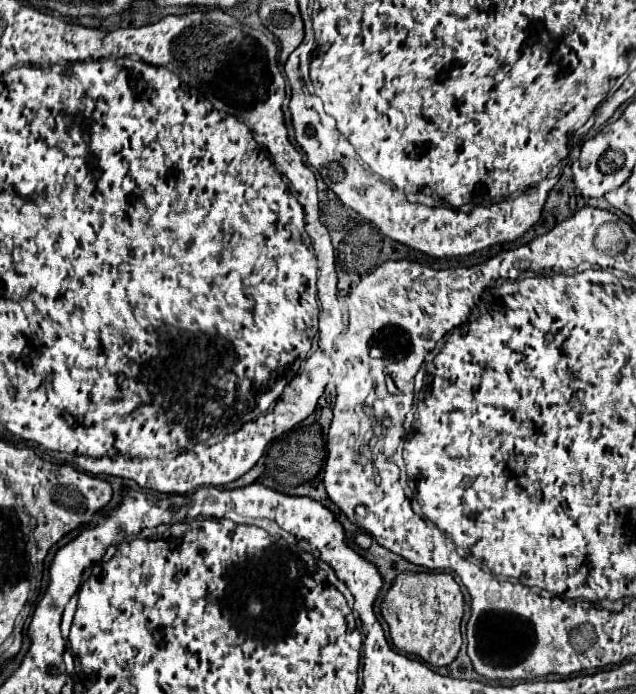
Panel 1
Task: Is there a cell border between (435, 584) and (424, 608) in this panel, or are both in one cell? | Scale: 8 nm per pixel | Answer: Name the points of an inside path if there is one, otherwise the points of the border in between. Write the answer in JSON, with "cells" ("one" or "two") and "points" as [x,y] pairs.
{"cells":"one","points":[[429,595]]}

